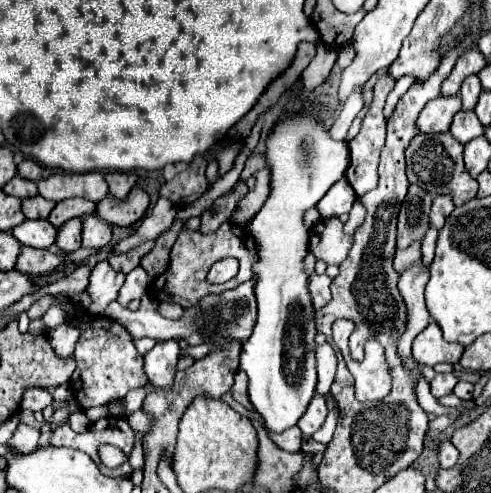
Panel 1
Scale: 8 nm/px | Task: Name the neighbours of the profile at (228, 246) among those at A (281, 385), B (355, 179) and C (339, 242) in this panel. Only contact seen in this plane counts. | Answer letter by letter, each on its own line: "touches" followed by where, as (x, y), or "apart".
A: touches (256, 250)
B: apart
C: apart

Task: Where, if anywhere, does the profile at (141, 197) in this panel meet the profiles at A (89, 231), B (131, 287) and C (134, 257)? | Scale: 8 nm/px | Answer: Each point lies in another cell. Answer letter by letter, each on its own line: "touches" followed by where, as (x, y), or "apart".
A: touches (102, 219)
B: apart
C: apart

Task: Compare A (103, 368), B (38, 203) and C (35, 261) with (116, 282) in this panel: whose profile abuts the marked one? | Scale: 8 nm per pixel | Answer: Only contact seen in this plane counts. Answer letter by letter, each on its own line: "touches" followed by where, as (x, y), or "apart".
A: touches (94, 314)
B: apart
C: apart

